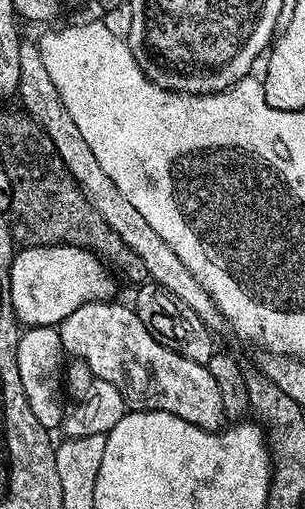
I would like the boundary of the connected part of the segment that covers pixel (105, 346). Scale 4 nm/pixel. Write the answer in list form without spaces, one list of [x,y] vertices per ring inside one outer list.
[[[118,302],[85,303],[76,313],[68,313],[57,326],[63,352],[84,360],[95,379],[116,385],[131,411],[163,411],[205,431],[223,430],[227,422],[224,401],[220,401],[220,388],[209,366],[188,361],[188,357],[160,345],[133,306]]]

